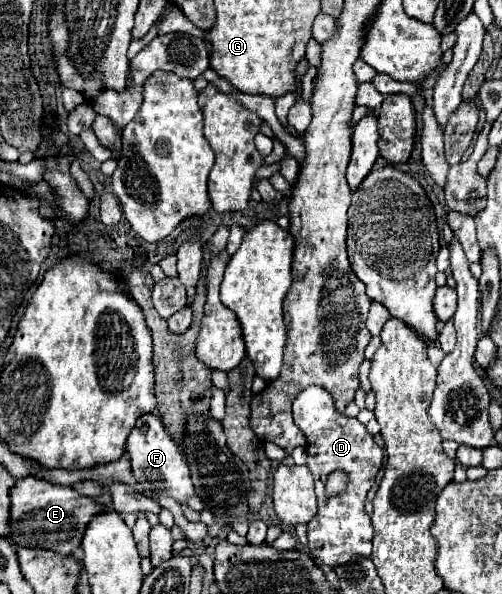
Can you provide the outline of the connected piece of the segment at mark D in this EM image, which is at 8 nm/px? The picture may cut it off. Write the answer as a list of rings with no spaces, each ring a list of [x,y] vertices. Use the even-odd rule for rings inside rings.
[[[309,386],[295,398],[293,420],[307,436],[307,466],[315,476],[315,492],[319,502],[317,516],[307,524],[309,550],[313,558],[331,568],[347,564],[353,556],[369,558],[373,526],[369,514],[365,512],[365,498],[375,484],[377,472],[383,466],[383,450],[375,444],[373,436],[357,418],[339,414],[327,390],[319,386]],[[335,470],[345,472],[349,482],[341,494],[327,496],[325,482]]]

